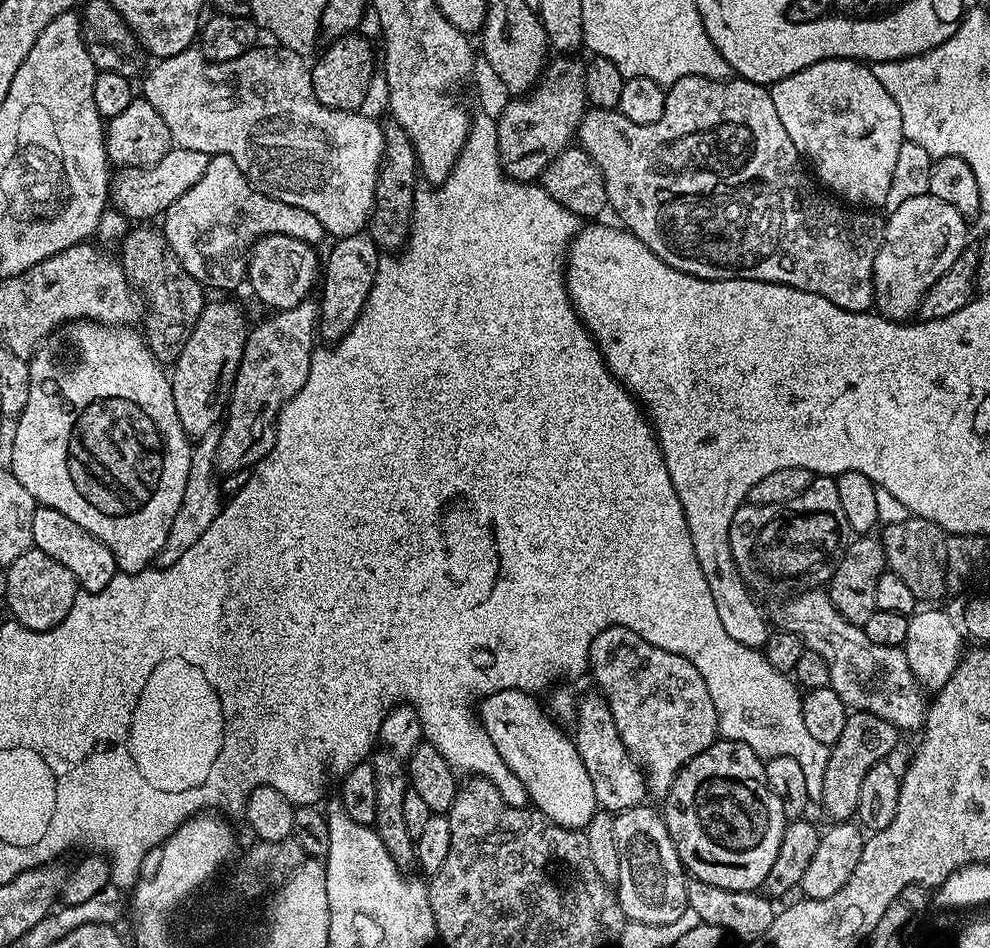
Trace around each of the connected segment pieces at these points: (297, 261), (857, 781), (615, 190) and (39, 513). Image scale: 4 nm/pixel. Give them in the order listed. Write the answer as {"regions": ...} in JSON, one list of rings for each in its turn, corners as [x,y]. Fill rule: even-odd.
{"regions":[[[[264,236],[262,239],[255,241],[253,243],[248,258],[246,261],[246,284],[247,287],[252,287],[252,292],[254,295],[257,296],[258,299],[261,300],[264,304],[269,304],[269,309],[272,310],[279,310],[281,308],[293,308],[294,306],[298,306],[301,304],[302,301],[309,299],[310,293],[308,292],[311,290],[312,287],[317,287],[318,284],[318,260],[316,264],[316,252],[317,249],[313,247],[313,245],[307,244],[306,242],[302,242],[298,238],[290,238],[289,236]]],[[[853,711],[847,717],[842,734],[830,748],[826,774],[822,774],[822,798],[818,804],[824,807],[829,821],[848,822],[857,815],[862,780],[876,763],[889,759],[888,755],[896,748],[896,736],[895,726],[869,712]]],[[[701,76],[678,78],[678,82],[674,82],[667,89],[666,106],[662,118],[658,118],[658,122],[639,124],[630,122],[630,118],[623,116],[619,110],[589,107],[579,124],[578,144],[586,154],[590,154],[590,158],[594,158],[598,170],[602,170],[602,178],[606,182],[608,208],[616,211],[617,218],[621,220],[617,221],[627,231],[633,232],[647,248],[654,250],[654,254],[658,254],[658,258],[662,258],[662,262],[674,266],[674,270],[682,270],[686,274],[697,276],[700,280],[761,280],[762,282],[794,286],[798,290],[818,294],[822,298],[826,298],[826,302],[834,302],[834,306],[842,306],[842,310],[851,312],[867,312],[873,307],[876,299],[872,281],[874,258],[880,249],[880,241],[884,239],[884,224],[881,217],[879,220],[876,214],[868,210],[853,210],[821,191],[817,181],[810,175],[800,151],[796,149],[794,142],[790,142],[790,134],[786,134],[782,121],[778,118],[778,110],[774,107],[772,93],[765,85],[739,78],[726,80],[707,80]],[[684,142],[688,142],[688,148],[690,148],[690,142],[698,142],[698,146],[706,148],[706,156],[710,156],[710,178],[700,186],[694,186],[690,190],[692,196],[674,198],[672,196],[674,188],[670,186],[672,174],[674,174],[672,162],[674,162],[674,158],[678,158],[680,150],[684,148]]],[[[37,507],[34,514],[32,543],[42,554],[50,554],[54,562],[62,562],[70,574],[74,574],[77,585],[85,592],[106,590],[106,586],[118,574],[114,554],[94,534],[82,530],[78,522],[70,522],[66,514],[58,514],[53,508]]]]}

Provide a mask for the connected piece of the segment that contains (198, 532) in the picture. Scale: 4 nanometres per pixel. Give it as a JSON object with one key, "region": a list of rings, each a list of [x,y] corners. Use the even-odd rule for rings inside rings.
{"region":[[[219,427],[212,428],[205,436],[199,437],[195,441],[190,458],[190,474],[186,482],[186,494],[182,494],[182,506],[178,506],[178,514],[174,514],[174,522],[170,522],[170,534],[166,534],[166,542],[155,558],[155,563],[161,568],[174,566],[174,562],[178,562],[178,558],[182,558],[182,554],[186,554],[186,550],[190,550],[190,546],[194,546],[194,542],[198,542],[198,538],[202,538],[202,534],[206,534],[210,522],[214,522],[217,512],[221,511],[222,497],[218,480],[217,477],[212,477],[218,472],[216,451],[219,441]]]}

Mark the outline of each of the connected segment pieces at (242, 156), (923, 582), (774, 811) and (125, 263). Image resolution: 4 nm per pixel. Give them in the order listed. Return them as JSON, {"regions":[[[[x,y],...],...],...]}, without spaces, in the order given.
{"regions":[[[[257,46],[251,48],[246,54],[226,62],[207,59],[204,53],[199,50],[179,52],[173,56],[157,59],[153,63],[156,65],[149,70],[148,77],[146,77],[147,72],[143,77],[143,80],[145,79],[144,92],[142,92],[143,99],[148,100],[150,106],[154,106],[154,110],[158,110],[162,122],[166,122],[171,143],[175,147],[185,148],[186,150],[202,150],[210,158],[214,156],[234,158],[238,170],[242,170],[242,174],[252,187],[257,188],[259,192],[265,192],[271,200],[286,202],[290,206],[298,206],[302,210],[310,210],[310,214],[314,214],[314,218],[318,218],[322,222],[325,233],[329,237],[339,238],[355,232],[363,232],[368,223],[368,217],[372,214],[372,199],[376,193],[376,179],[380,173],[380,160],[384,156],[384,129],[381,121],[378,122],[371,120],[368,116],[363,116],[365,113],[360,110],[347,112],[346,110],[334,110],[322,106],[322,102],[318,102],[318,98],[314,94],[309,61],[304,61],[307,59],[301,53],[289,48],[272,47],[276,48]]],[[[904,518],[908,520],[896,520],[893,524],[885,523],[882,543],[884,546],[884,558],[887,567],[906,586],[918,602],[940,602],[948,588],[948,577],[946,575],[946,533],[934,522],[921,520],[919,518]]],[[[720,738],[717,739],[715,744],[711,744],[709,748],[702,750],[702,754],[698,754],[691,762],[685,764],[680,773],[674,778],[670,790],[663,797],[664,808],[662,807],[662,815],[664,825],[668,827],[670,838],[678,850],[685,869],[695,879],[706,882],[710,886],[725,888],[727,892],[755,892],[763,885],[766,874],[770,874],[770,866],[774,866],[774,858],[778,858],[778,846],[782,846],[782,834],[784,833],[786,819],[783,814],[782,802],[767,782],[764,765],[765,761],[757,752],[750,750],[750,746],[746,746],[742,742]]],[[[132,226],[120,244],[118,259],[128,283],[142,301],[142,335],[145,344],[161,365],[171,365],[178,358],[190,330],[202,314],[206,292],[202,285],[190,278],[180,267],[178,258],[170,250],[163,231],[156,226]]]]}

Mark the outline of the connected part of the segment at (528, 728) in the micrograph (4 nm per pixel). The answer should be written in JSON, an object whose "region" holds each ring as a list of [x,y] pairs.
{"region":[[[518,688],[502,690],[483,697],[478,704],[478,719],[480,725],[490,734],[498,754],[502,754],[502,762],[518,774],[522,786],[526,786],[531,807],[541,812],[548,820],[553,820],[563,828],[584,830],[598,811],[594,798],[594,785],[590,782],[590,774],[582,762],[576,749],[575,739],[563,732],[561,725],[546,711],[545,705],[536,701],[537,697],[531,692]]]}

